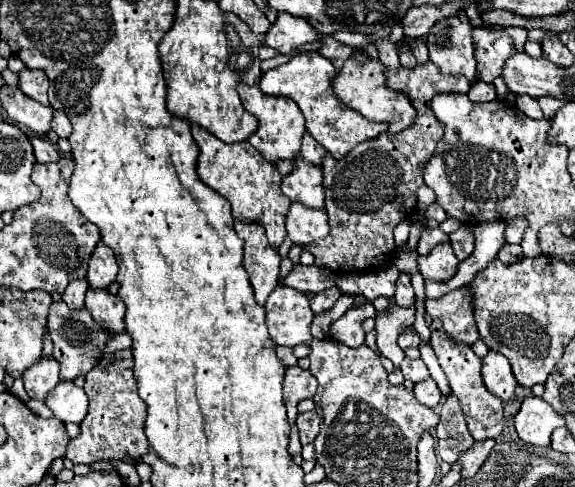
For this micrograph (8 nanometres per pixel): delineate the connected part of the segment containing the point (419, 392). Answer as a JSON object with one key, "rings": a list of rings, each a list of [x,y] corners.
{"rings":[[[432,377],[416,383],[414,385],[414,395],[422,405],[426,405],[430,409],[436,407],[440,403],[440,397],[442,397],[442,393],[440,393],[440,389],[438,389],[438,385],[436,385],[436,381]]]}

